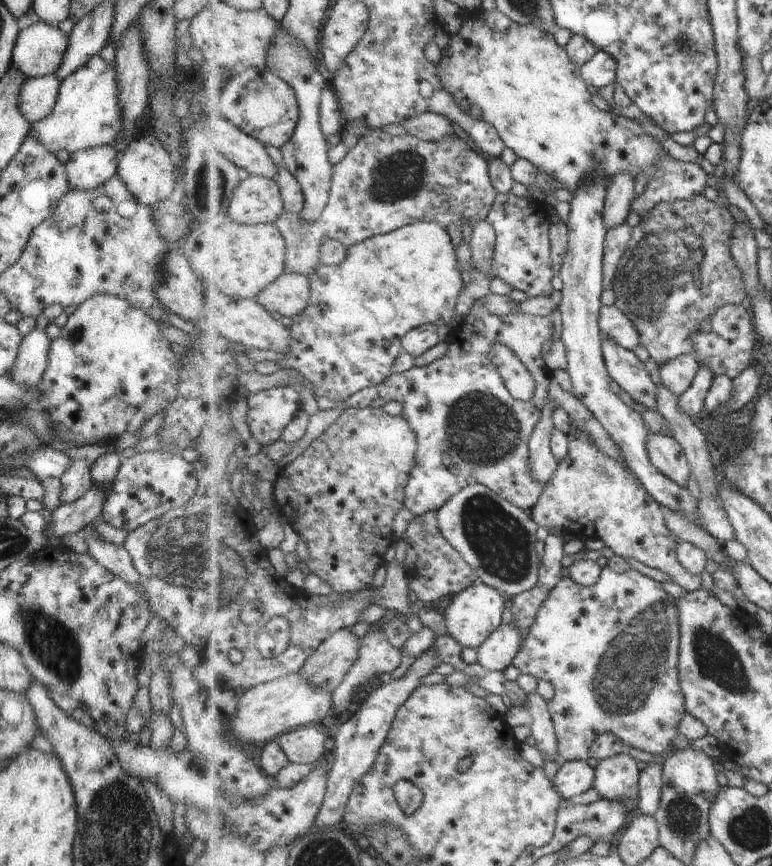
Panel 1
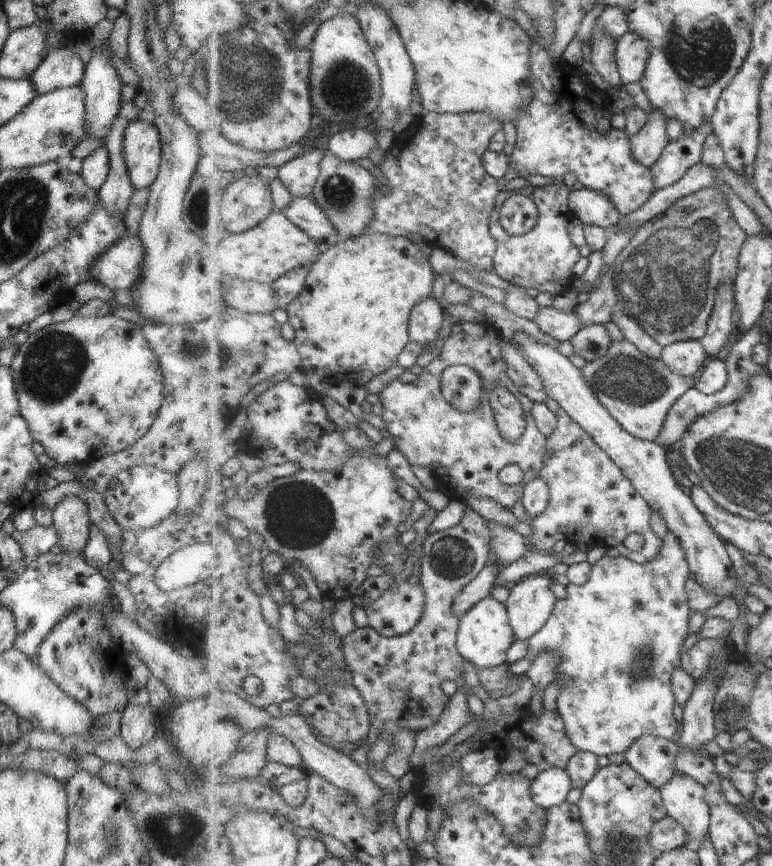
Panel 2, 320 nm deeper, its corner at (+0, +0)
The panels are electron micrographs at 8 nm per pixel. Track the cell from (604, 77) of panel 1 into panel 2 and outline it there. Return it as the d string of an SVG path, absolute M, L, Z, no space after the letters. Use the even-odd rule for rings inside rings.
M629 31L617 41L616 59L625 83L637 82L643 78L651 55L649 41L635 31Z

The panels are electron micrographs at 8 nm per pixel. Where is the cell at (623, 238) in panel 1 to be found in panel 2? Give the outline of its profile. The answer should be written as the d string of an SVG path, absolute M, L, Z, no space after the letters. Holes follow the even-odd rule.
M705 123L690 135L683 134L667 145L661 158L650 168L654 174L656 191L675 184L701 160L706 140L713 132L712 124Z

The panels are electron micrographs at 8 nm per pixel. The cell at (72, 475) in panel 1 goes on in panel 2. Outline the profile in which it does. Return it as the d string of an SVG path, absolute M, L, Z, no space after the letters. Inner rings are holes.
M67 495L52 508L51 530L56 532L56 544L62 553L81 556L90 528L86 504L75 495Z

